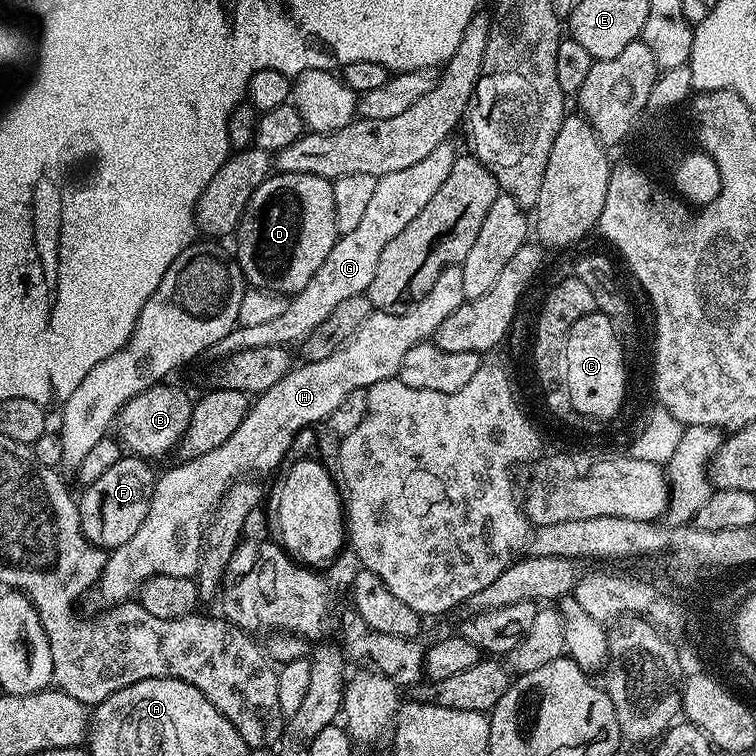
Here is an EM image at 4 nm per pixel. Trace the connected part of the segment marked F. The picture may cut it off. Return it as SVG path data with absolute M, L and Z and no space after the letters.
M124 454L114 466L98 478L98 482L87 485L84 493L79 493L80 521L82 534L96 548L111 550L130 542L138 531L138 526L146 518L146 510L150 506L152 488L156 485L156 476L152 472L153 465L147 459L135 454Z

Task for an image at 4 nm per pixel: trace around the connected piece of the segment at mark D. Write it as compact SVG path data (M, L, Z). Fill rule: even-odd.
M277 171L269 175L254 190L250 202L240 219L240 226L234 233L236 248L234 255L244 271L245 281L251 287L264 288L268 292L295 294L301 292L318 274L318 266L326 262L326 254L335 246L338 239L334 222L334 190L332 181L318 174L290 174Z

